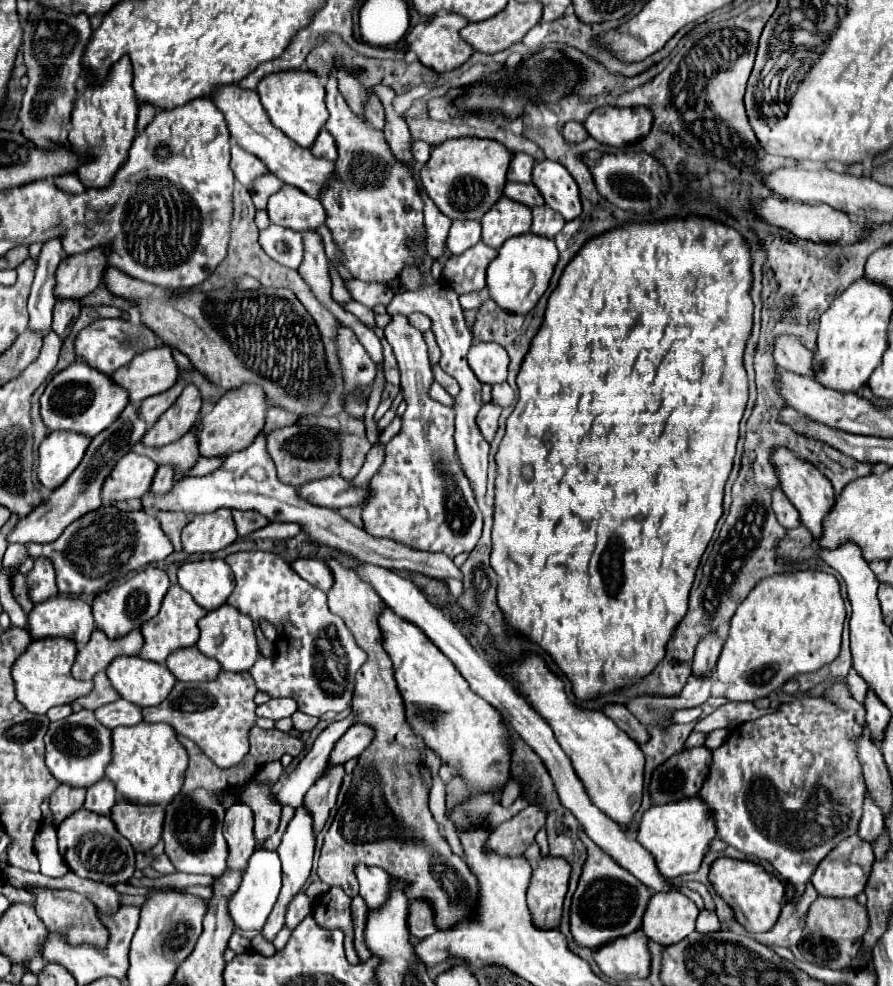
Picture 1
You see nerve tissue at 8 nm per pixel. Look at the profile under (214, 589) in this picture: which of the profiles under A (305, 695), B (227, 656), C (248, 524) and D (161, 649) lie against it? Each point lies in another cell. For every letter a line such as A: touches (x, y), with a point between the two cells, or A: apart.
A: touches (233, 579)
B: touches (218, 607)
C: apart
D: touches (192, 597)

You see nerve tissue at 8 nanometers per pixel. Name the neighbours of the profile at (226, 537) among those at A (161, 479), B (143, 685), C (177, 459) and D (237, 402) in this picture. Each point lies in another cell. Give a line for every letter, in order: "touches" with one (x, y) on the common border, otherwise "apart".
A: apart
B: apart
C: apart
D: apart

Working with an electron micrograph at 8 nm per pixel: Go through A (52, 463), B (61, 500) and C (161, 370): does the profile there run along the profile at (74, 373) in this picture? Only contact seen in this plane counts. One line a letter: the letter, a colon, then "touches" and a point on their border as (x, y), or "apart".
A: touches (71, 430)
B: touches (111, 424)
C: touches (121, 387)

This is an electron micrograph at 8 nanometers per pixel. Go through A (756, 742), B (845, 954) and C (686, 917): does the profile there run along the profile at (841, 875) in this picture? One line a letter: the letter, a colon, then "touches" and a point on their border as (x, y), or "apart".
A: touches (829, 854)
B: touches (837, 897)
C: apart

